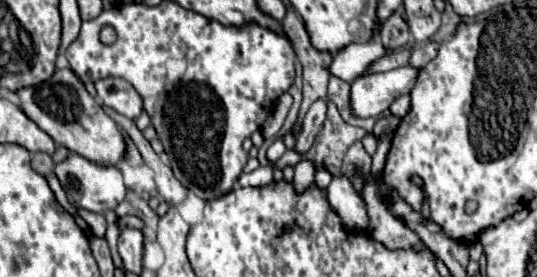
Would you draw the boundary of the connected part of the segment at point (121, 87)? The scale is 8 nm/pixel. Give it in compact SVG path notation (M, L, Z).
M102 78L102 80L96 80L94 86L96 86L96 92L98 92L100 100L106 106L114 108L116 112L120 112L120 114L124 114L132 120L136 120L142 114L142 110L144 110L142 98L128 80Z

